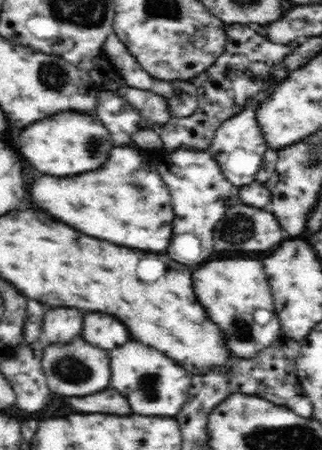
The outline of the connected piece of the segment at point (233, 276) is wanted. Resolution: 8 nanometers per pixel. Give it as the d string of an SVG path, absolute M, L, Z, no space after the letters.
M219 259L203 263L191 275L193 293L209 321L217 325L223 347L229 355L253 359L282 338L270 285L261 261L255 259Z

